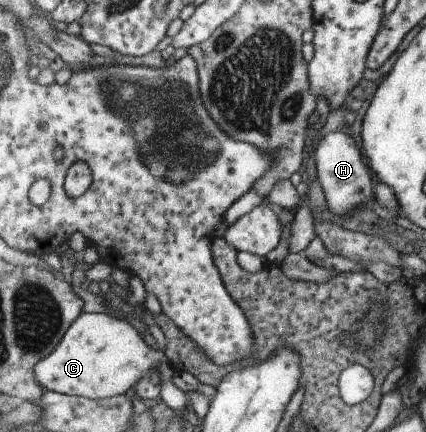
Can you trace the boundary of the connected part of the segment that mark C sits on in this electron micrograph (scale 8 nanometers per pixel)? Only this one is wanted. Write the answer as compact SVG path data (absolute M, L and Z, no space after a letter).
M83 313L67 331L60 345L36 364L35 372L46 390L93 400L110 399L130 391L146 373L156 369L161 380L161 399L172 410L184 411L188 405L185 391L172 381L175 369L167 353L154 349L125 319L108 313Z

